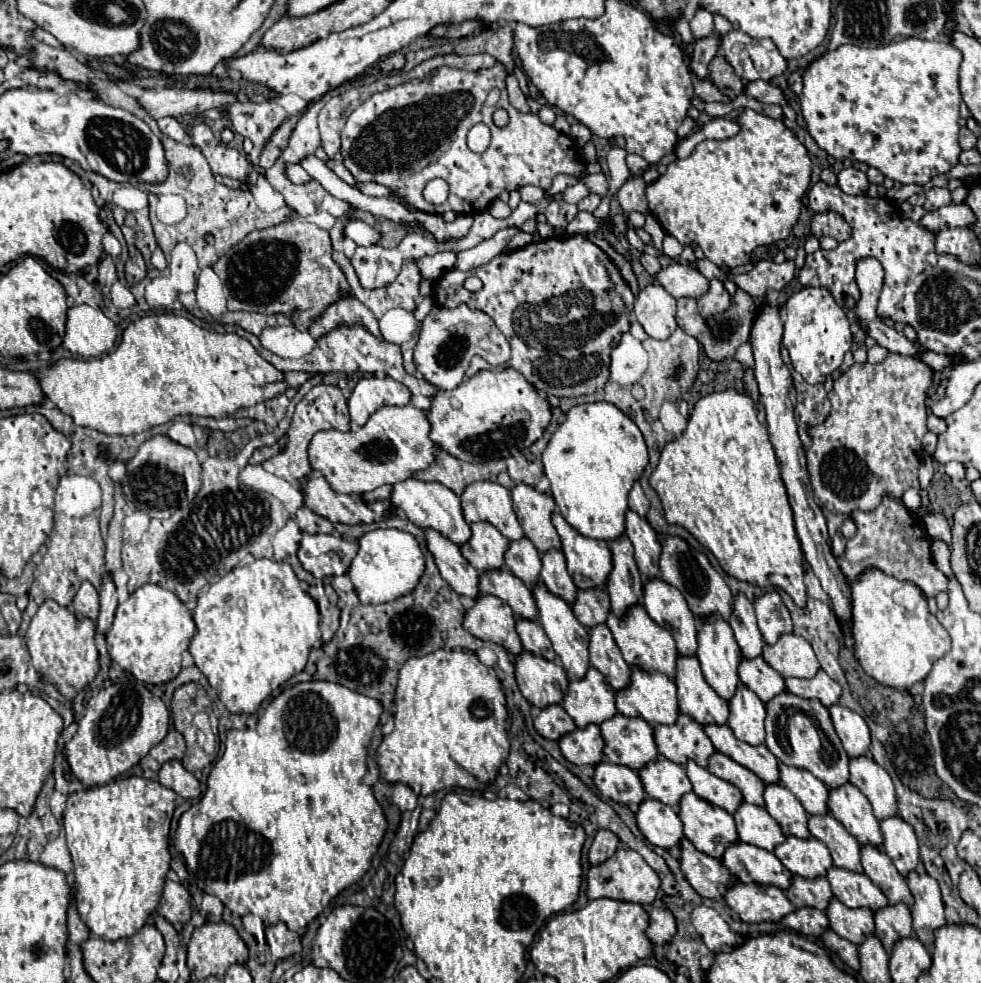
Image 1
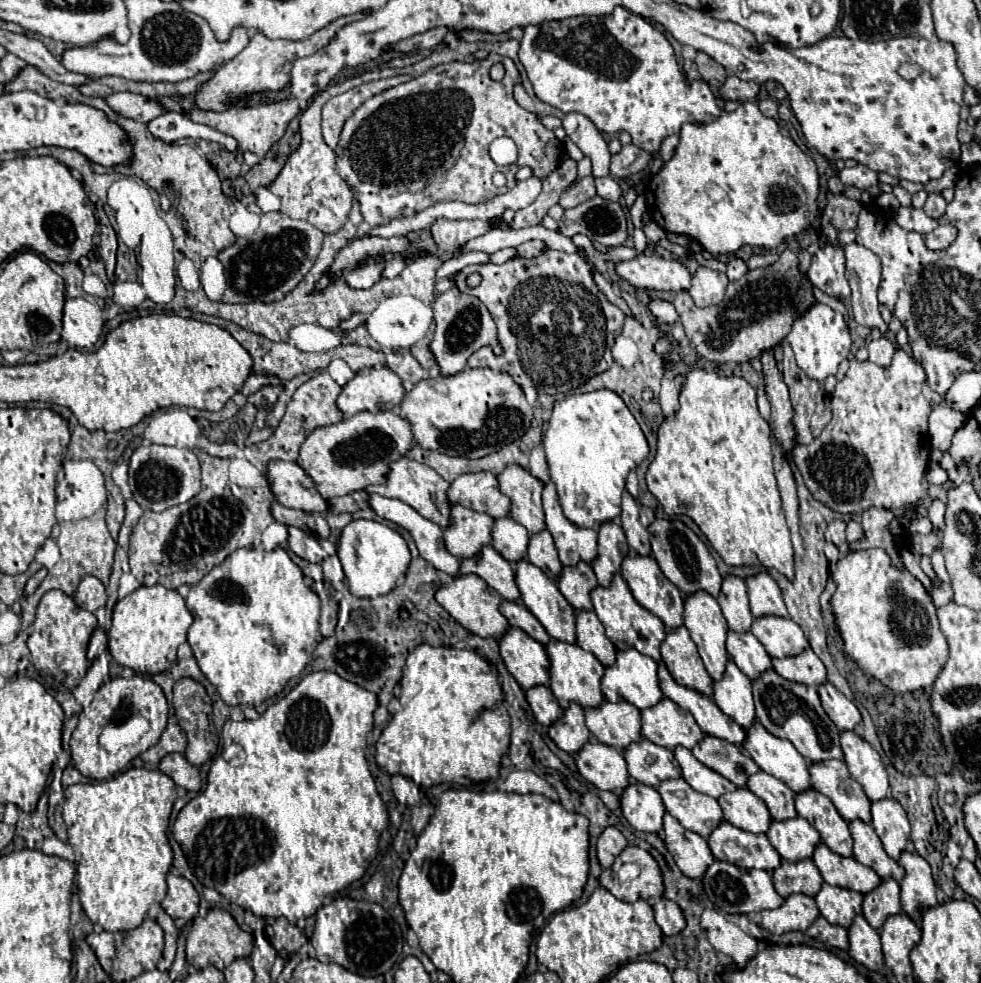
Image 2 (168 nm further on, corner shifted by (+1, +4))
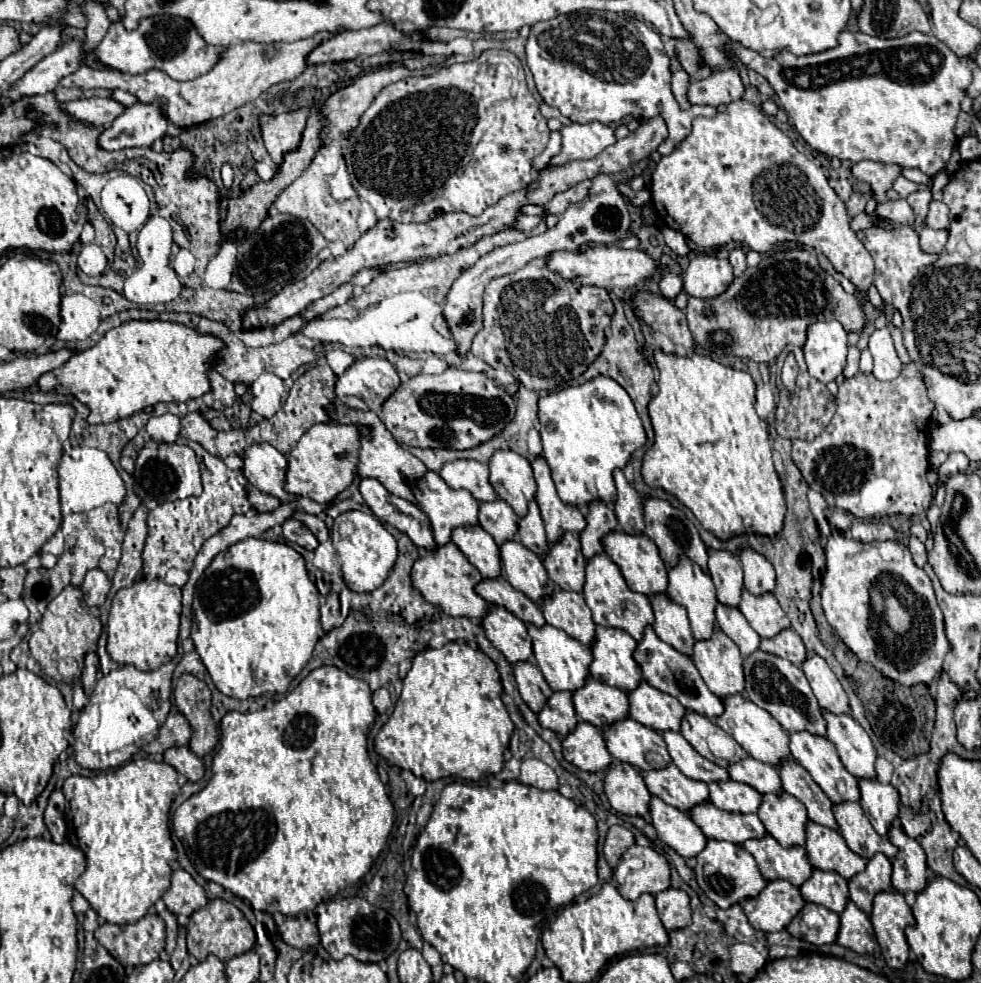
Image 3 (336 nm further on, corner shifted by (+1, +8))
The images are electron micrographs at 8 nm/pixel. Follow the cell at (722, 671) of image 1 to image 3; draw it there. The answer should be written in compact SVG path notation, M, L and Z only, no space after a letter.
M682 560L678 568L668 570L668 598L684 606L696 640L710 640L716 628L716 590L712 578L698 564Z

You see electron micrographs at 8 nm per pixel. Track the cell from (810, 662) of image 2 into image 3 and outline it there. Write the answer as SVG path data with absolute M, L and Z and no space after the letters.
M792 628L782 630L774 638L764 638L762 644L760 644L760 648L764 652L770 652L770 654L780 656L784 660L790 660L794 666L802 666L802 662L808 656L808 650L802 644L802 638Z

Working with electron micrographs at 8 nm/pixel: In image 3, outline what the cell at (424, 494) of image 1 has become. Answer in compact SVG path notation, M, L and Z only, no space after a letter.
M350 410L346 416L338 418L336 414L332 414L334 420L338 422L346 422L346 424L364 424L370 426L370 440L362 438L362 450L360 450L360 464L358 464L358 474L360 478L374 478L378 480L388 492L392 492L394 496L400 496L404 500L416 502L414 500L414 484L418 484L418 480L428 472L426 464L422 460L418 460L414 454L410 454L408 450L404 450L394 438L392 434L384 428L384 424L380 422L380 418L374 412L358 412L358 410Z

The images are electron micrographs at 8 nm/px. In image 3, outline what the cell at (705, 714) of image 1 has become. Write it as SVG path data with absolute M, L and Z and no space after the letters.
M660 594L652 598L652 610L654 610L654 632L658 638L678 652L692 656L694 654L694 636L690 630L690 622L686 616L686 610L678 604L674 604L666 594Z

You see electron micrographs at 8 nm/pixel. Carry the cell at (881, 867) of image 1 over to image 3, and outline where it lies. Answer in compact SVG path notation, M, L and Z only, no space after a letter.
M858 802L836 804L834 816L836 816L836 822L840 826L840 832L848 844L848 848L854 854L858 854L862 858L872 858L874 854L882 852L890 860L896 858L898 848L894 848L894 844L890 844L890 840L876 834L876 830L868 822L868 818Z

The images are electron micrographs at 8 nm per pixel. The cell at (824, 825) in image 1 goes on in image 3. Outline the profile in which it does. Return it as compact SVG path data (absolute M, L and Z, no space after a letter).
M784 760L780 766L780 778L782 778L782 788L784 792L792 794L798 798L806 810L808 818L820 826L838 830L838 822L832 812L832 802L830 798L822 792L822 788L812 780L812 776L794 760Z

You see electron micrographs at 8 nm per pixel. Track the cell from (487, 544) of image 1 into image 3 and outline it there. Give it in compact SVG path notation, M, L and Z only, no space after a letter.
M426 472L426 476L416 484L414 494L416 494L418 506L430 518L434 540L438 542L438 546L444 546L444 544L450 542L450 536L452 536L454 528L476 526L478 524L480 502L476 498L472 498L472 494L466 492L466 490L452 490L452 488L448 488L446 482L436 472Z

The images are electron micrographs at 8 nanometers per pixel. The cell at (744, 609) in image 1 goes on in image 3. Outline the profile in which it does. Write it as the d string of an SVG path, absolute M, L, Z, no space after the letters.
M708 550L710 558L708 558L708 568L710 568L710 578L716 586L716 594L720 604L724 606L738 606L742 600L742 562L732 556L730 552L722 550Z

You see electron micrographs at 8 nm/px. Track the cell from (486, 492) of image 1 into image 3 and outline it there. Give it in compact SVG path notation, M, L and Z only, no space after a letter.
M476 460L446 462L440 470L440 476L454 490L468 490L478 502L498 500L498 494L494 492L488 480L490 470L482 462L476 462Z

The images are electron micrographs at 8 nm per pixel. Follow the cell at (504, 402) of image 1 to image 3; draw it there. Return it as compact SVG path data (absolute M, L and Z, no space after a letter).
M448 368L438 376L418 374L402 384L382 406L384 426L392 436L416 448L470 450L494 436L514 420L514 398L482 372Z

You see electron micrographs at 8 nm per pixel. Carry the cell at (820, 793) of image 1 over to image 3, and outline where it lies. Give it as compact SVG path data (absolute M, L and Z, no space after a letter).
M730 696L730 700L724 702L724 714L718 716L714 722L728 732L752 758L770 764L772 768L780 768L782 760L792 760L790 752L790 736L788 732L762 708L758 708L754 702L746 700L744 696Z

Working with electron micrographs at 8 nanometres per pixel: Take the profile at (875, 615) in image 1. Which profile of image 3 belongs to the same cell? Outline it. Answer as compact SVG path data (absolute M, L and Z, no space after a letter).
M832 532L832 536L828 538L826 542L826 572L822 576L822 608L824 608L824 614L826 614L826 620L828 624L838 632L838 636L842 638L842 642L866 664L872 664L876 670L880 670L886 678L894 680L894 682L900 682L904 686L914 686L914 684L930 684L934 680L934 676L938 672L942 672L942 664L944 664L944 656L950 648L948 640L946 640L946 634L944 634L944 618L942 618L942 612L936 604L936 596L934 596L934 588L932 588L932 582L930 578L926 576L926 572L922 568L918 568L908 552L908 546L904 546L902 542L898 540L886 540L886 542L870 542L870 544L864 544L864 542L858 542L858 540L848 540L844 536L840 536L838 532Z

